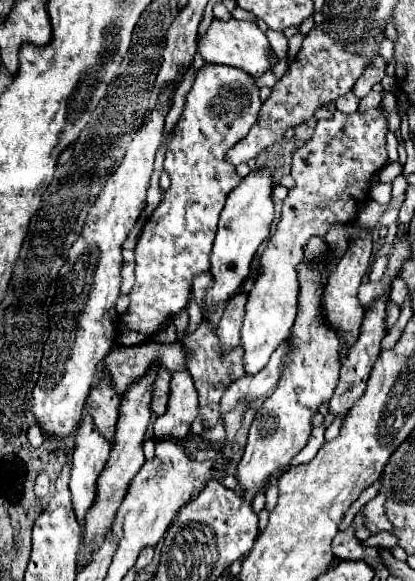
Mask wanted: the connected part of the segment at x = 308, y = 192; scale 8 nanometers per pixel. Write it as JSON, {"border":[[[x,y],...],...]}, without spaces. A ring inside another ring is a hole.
{"border":[[[378,109],[368,113],[340,113],[332,119],[320,119],[312,137],[304,147],[296,149],[292,157],[292,177],[296,179],[284,205],[282,217],[268,247],[260,259],[260,275],[250,291],[246,317],[242,327],[244,371],[246,375],[258,373],[278,349],[280,343],[290,339],[290,329],[298,313],[298,273],[296,267],[304,259],[304,245],[310,237],[324,237],[334,223],[354,223],[358,211],[366,207],[368,183],[378,167],[388,159],[386,153],[386,119]]]}

